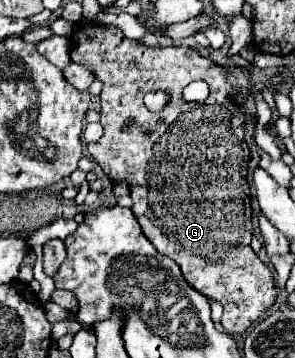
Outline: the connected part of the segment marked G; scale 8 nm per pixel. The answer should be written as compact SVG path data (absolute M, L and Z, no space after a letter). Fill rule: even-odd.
M75 24L75 32L71 36L71 60L83 64L91 70L101 82L101 126L105 134L101 140L87 144L89 154L97 160L103 172L113 182L127 182L131 188L133 198L133 214L141 224L143 234L153 242L153 246L173 258L183 278L189 286L201 292L207 298L221 302L223 316L221 326L233 332L247 332L253 322L257 322L263 312L275 302L275 282L271 270L253 254L249 242L253 236L253 208L251 208L251 194L249 194L249 160L251 150L245 142L245 126L247 126L247 112L235 100L235 96L251 94L253 92L253 76L247 68L235 66L219 66L209 58L203 58L195 48L185 46L161 46L161 48L147 48L141 46L137 40L126 37L119 28L113 26L99 26L99 24ZM205 80L211 88L211 94L205 102L193 104L181 100L181 90L193 82ZM165 90L169 100L161 112L151 112L143 104L145 92ZM197 168L197 190L191 190L191 178L195 178ZM201 170L209 170L211 176L201 176Z

